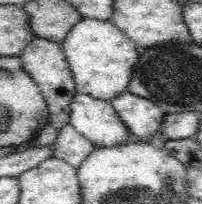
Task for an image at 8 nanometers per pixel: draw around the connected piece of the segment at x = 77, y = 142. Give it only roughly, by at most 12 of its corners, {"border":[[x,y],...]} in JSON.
{"border":[[70,123],[60,127],[53,157],[80,167],[94,144]]}

